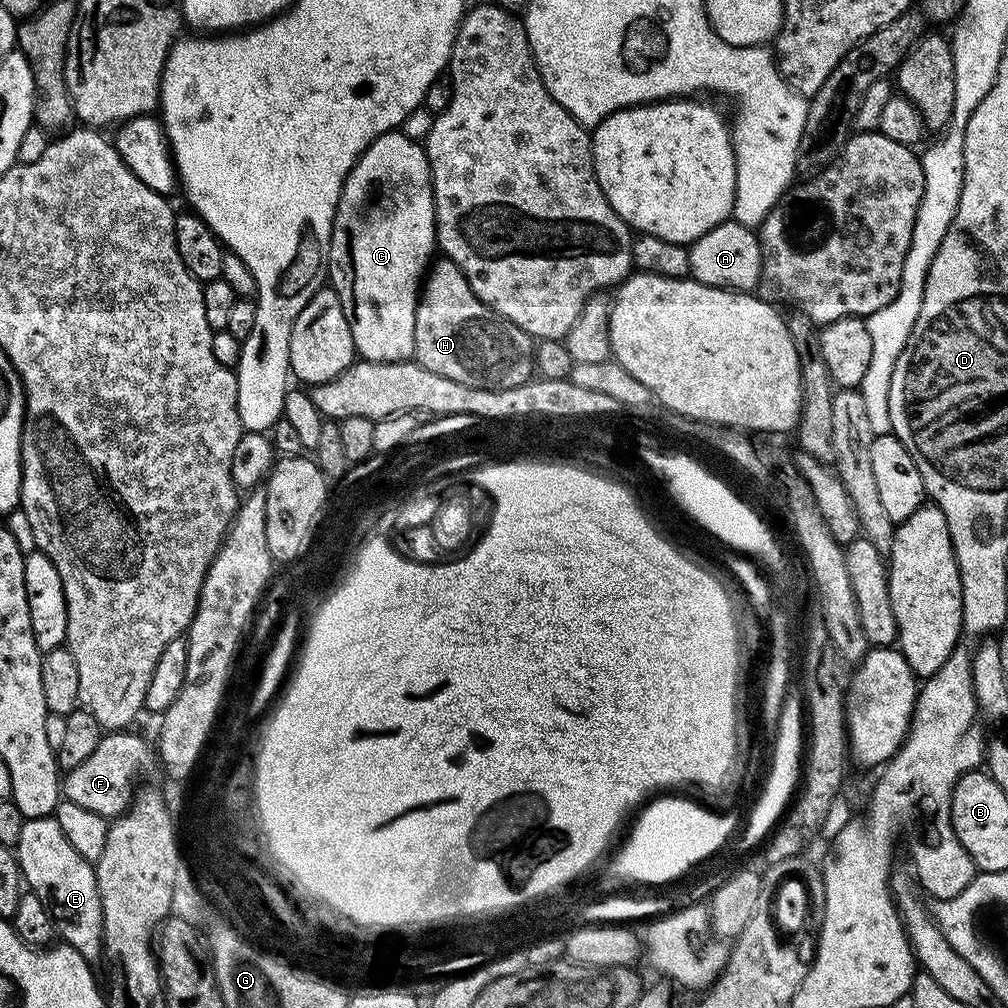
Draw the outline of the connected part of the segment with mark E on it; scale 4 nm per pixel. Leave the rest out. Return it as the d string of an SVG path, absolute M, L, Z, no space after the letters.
M55 815L25 820L14 855L27 891L42 898L42 906L46 906L52 921L56 923L59 939L78 950L78 954L82 954L82 958L90 962L101 959L104 931L102 898L98 894L96 869L93 864L86 862L86 858L82 858L82 854L78 854L78 850L74 850L74 846L70 846Z

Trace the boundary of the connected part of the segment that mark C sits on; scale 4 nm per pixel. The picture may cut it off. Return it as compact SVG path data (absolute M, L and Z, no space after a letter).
M393 130L384 136L378 137L364 153L361 154L356 165L344 180L344 189L336 207L336 221L332 223L332 241L328 247L327 279L330 287L336 291L342 302L342 310L346 310L346 318L350 322L350 334L354 338L357 353L365 360L374 362L405 362L411 361L414 356L414 322L416 321L416 306L422 287L422 281L433 263L438 245L436 243L436 207L432 197L432 172L428 169L428 154L423 147L420 148L408 136L403 136L403 131Z

